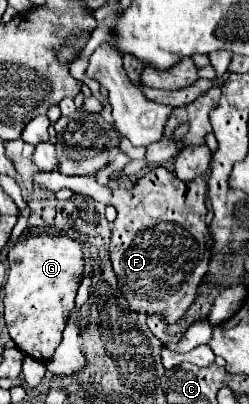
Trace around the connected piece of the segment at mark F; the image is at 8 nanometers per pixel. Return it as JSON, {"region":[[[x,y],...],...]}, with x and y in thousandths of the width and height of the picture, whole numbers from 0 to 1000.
{"region":[[[635,411],[586,421],[530,465],[434,465],[394,455],[386,436],[241,436],[233,426],[145,426],[137,431],[137,460],[233,475],[233,470],[289,470],[337,485],[361,485],[410,505],[442,505],[466,515],[474,535],[458,545],[450,564],[450,594],[442,594],[442,649],[458,658],[458,673],[474,683],[474,703],[514,743],[522,757],[562,757],[562,772],[586,782],[643,777],[667,802],[699,802],[779,748],[795,713],[811,703],[811,688],[835,673],[843,649],[843,579],[827,554],[827,446],[787,441],[771,450],[731,450],[707,441],[699,426]]]}

